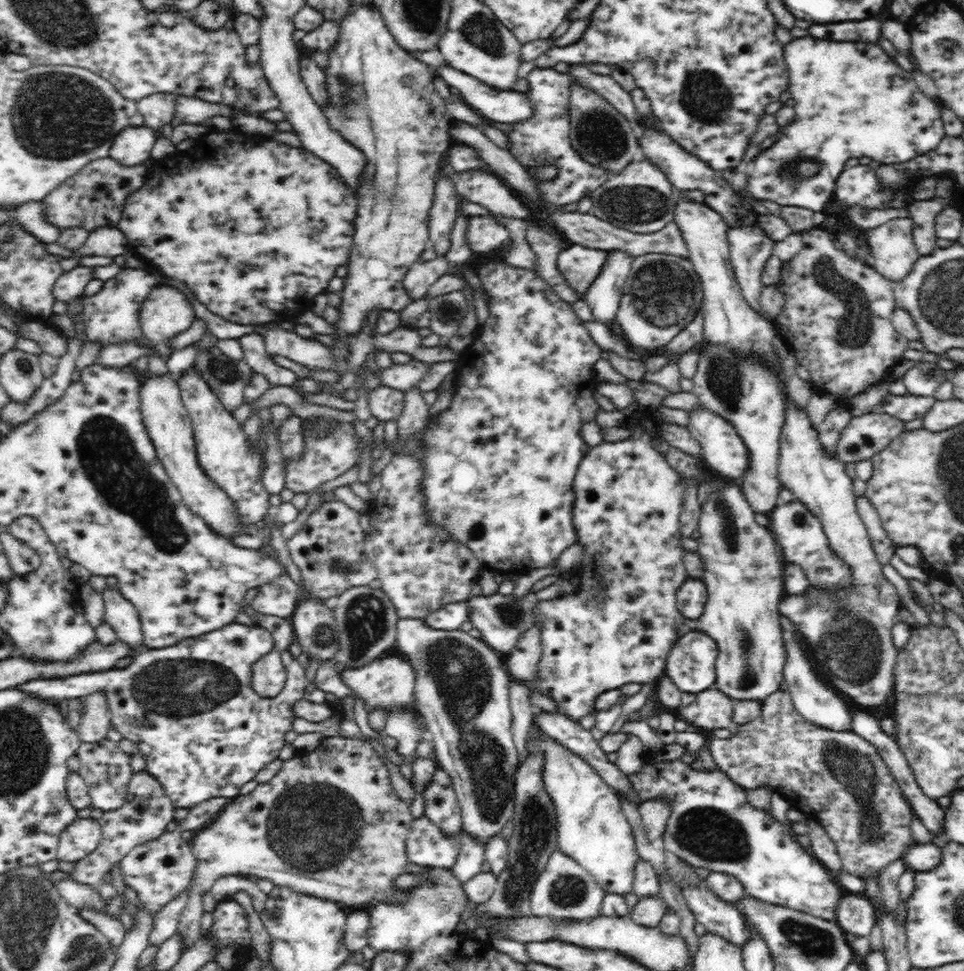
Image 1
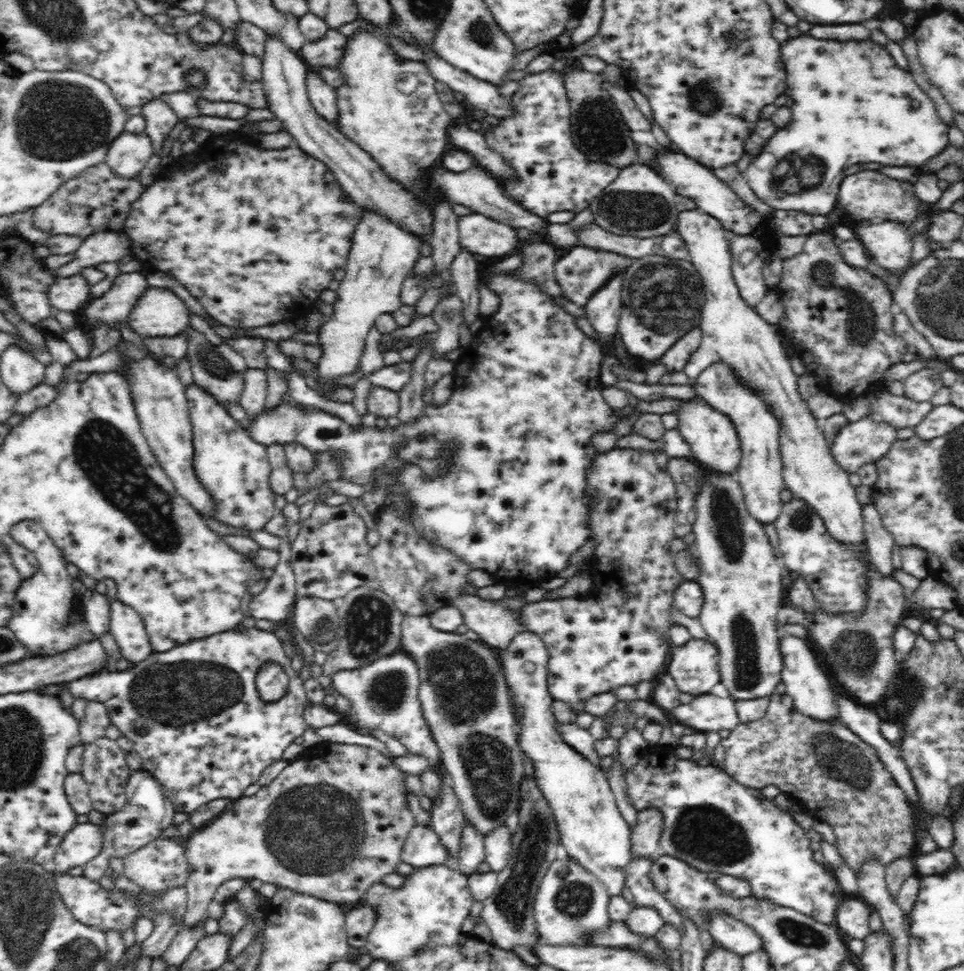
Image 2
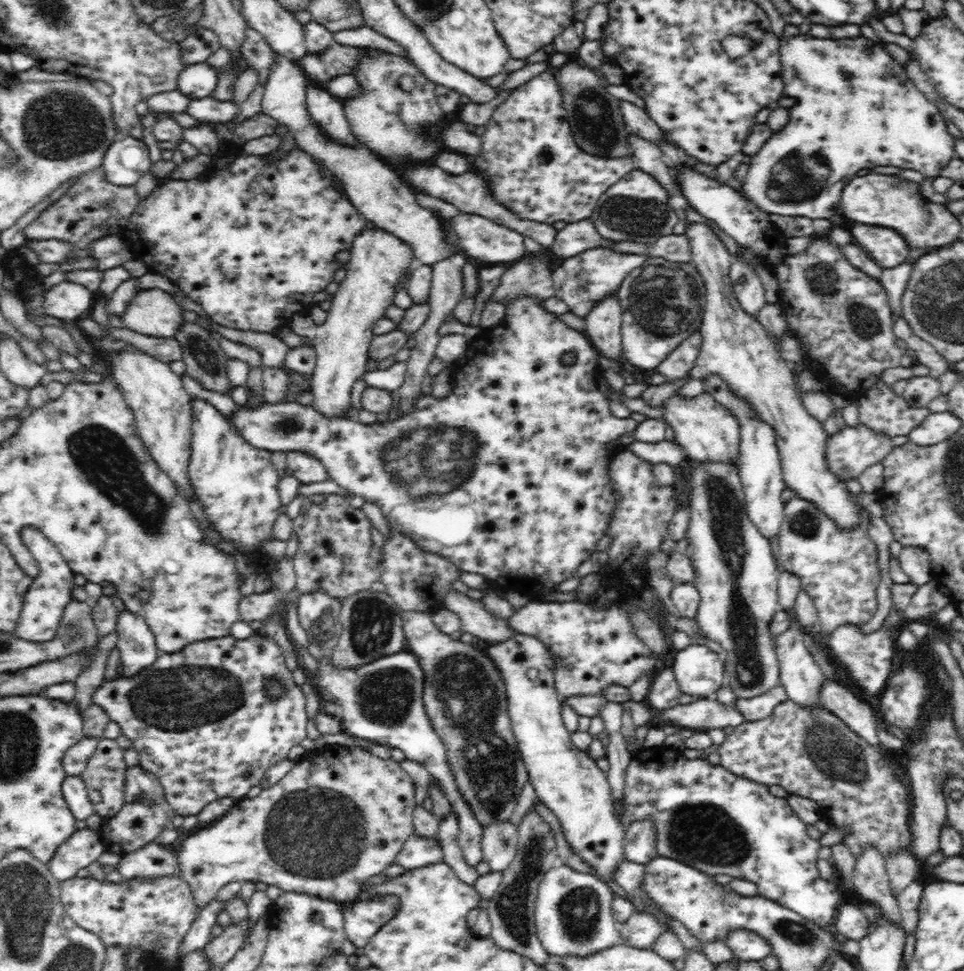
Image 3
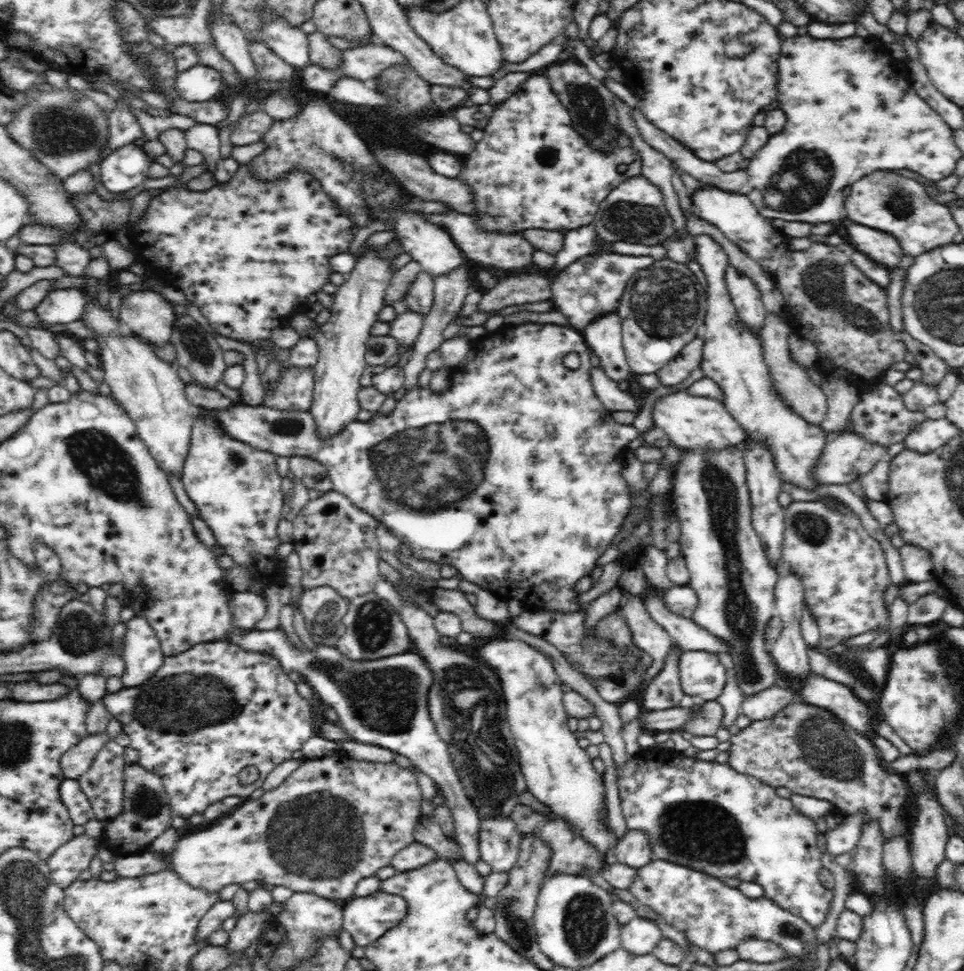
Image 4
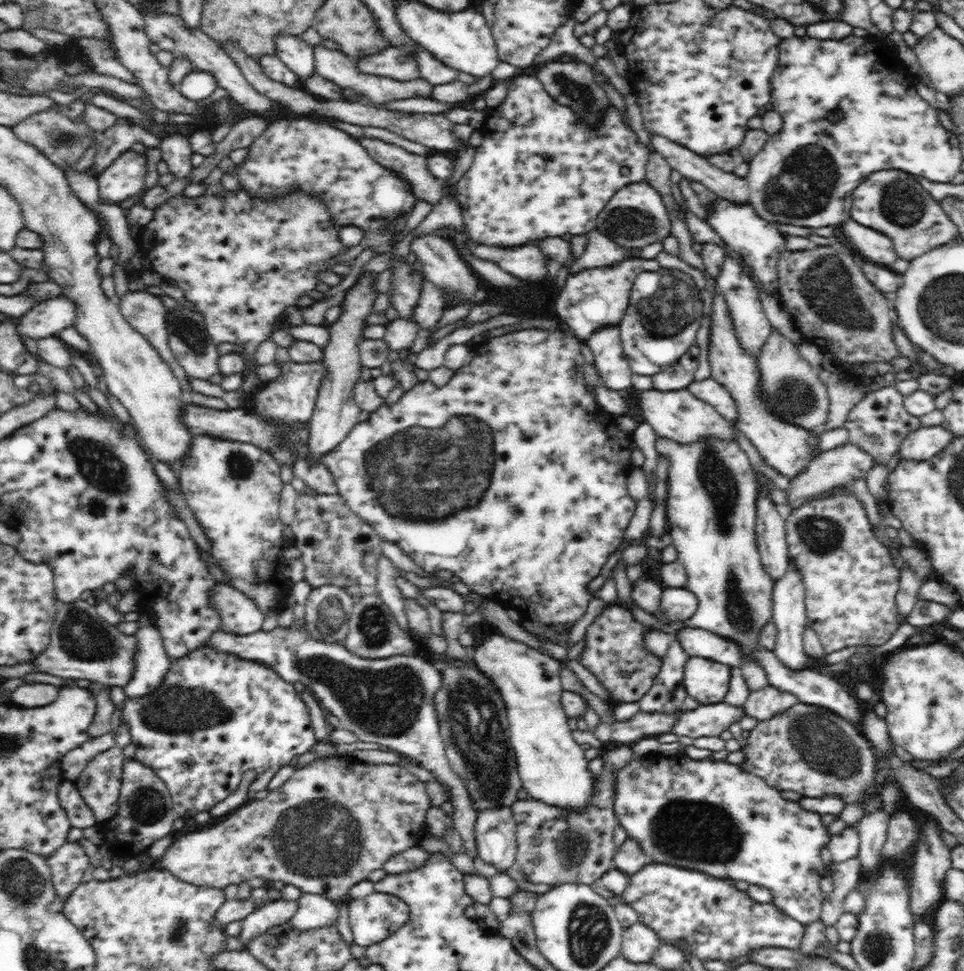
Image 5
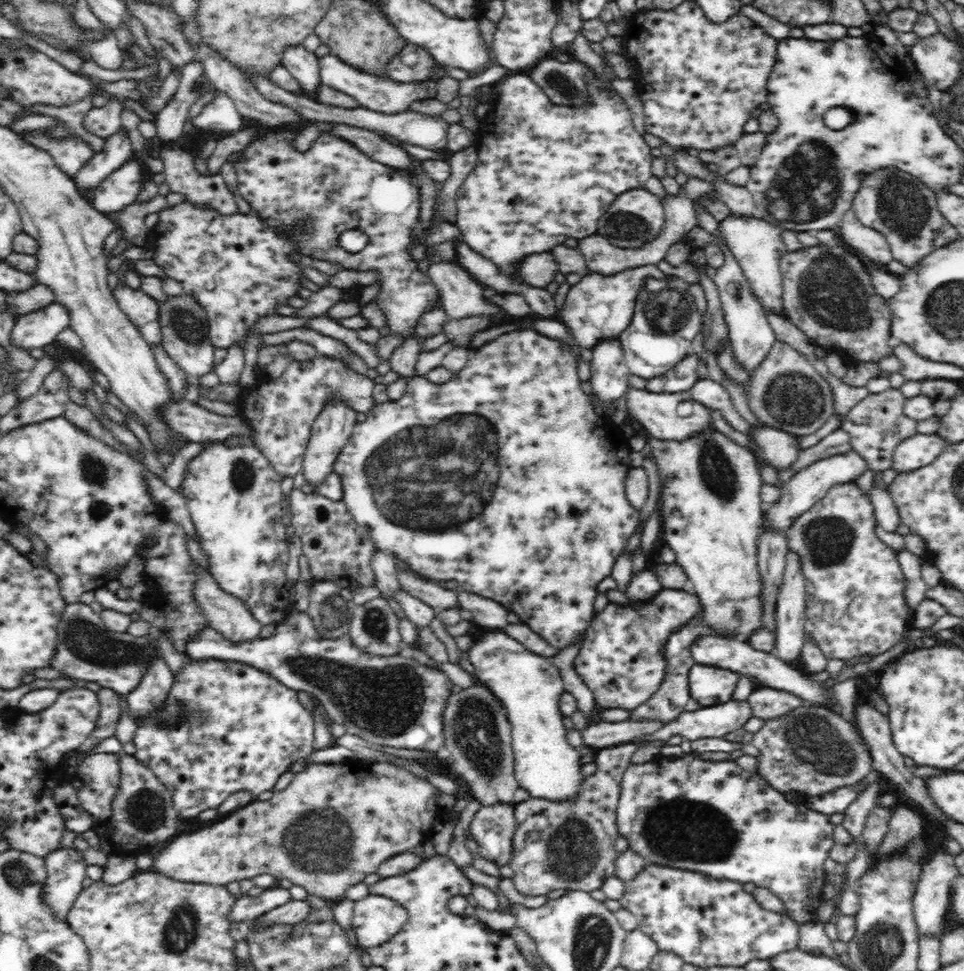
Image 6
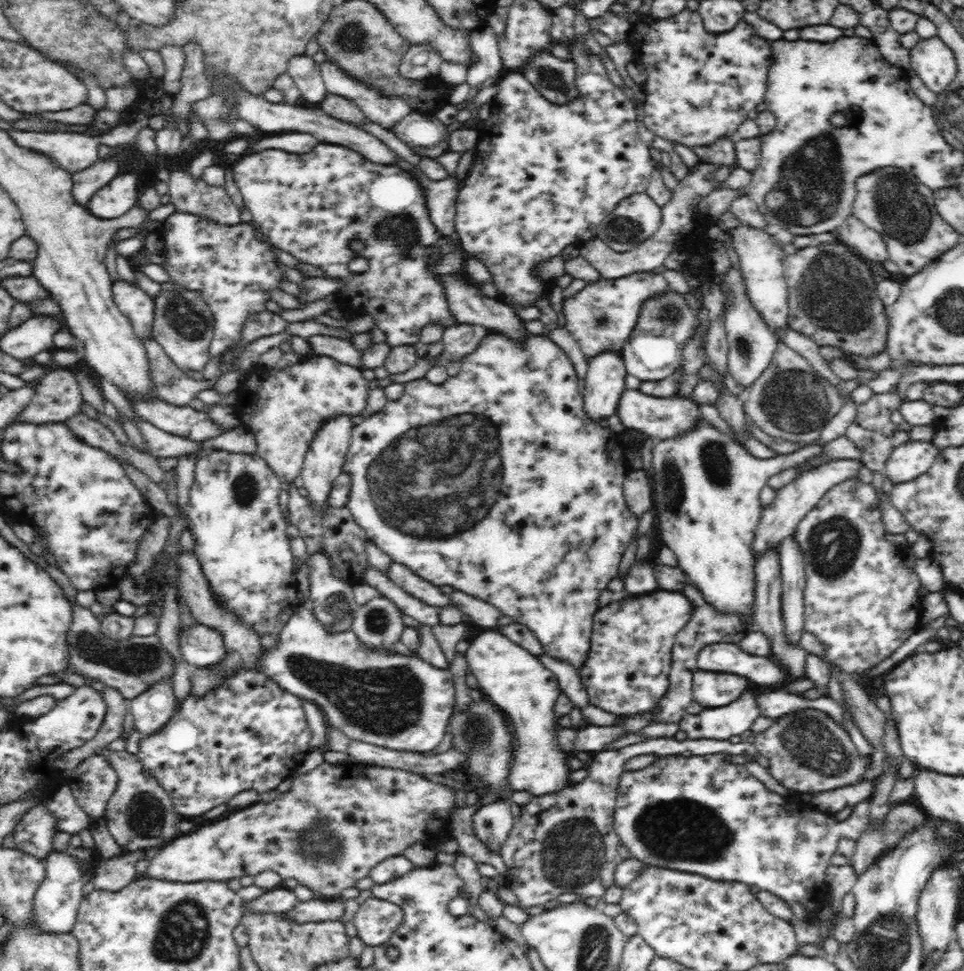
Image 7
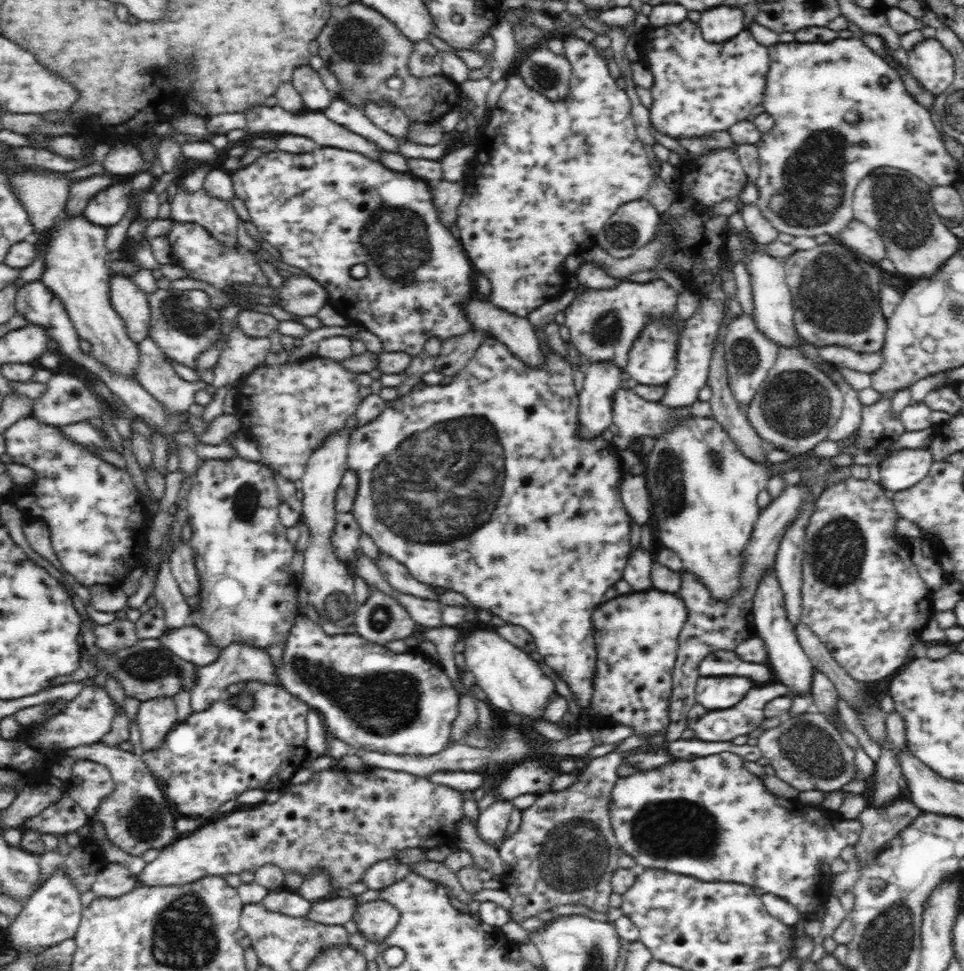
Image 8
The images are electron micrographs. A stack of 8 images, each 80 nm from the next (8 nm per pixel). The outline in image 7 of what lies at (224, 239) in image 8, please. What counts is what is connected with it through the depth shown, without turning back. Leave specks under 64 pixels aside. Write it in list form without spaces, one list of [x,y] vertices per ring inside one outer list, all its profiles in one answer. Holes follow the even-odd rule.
[[[181,165],[169,174],[167,184],[177,212],[209,218],[222,226],[240,224],[241,211],[224,187],[212,187],[202,179],[194,181]]]

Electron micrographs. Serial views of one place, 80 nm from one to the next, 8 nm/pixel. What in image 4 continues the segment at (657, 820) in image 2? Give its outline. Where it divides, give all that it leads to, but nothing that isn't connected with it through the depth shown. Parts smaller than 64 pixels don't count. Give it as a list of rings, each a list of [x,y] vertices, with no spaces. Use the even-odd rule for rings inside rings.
[[[627,830],[614,848],[611,865],[615,863],[639,869],[652,862],[652,847],[649,838],[641,830]]]

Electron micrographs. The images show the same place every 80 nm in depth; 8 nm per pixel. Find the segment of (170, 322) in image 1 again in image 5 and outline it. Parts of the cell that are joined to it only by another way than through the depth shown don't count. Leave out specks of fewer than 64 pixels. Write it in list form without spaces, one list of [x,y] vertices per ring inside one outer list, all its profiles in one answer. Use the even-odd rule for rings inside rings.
[[[143,290],[129,291],[119,299],[121,314],[167,362],[172,374],[180,381],[183,393],[193,391],[190,386],[189,375],[180,367],[168,342],[168,310],[164,308],[159,296],[149,294]]]

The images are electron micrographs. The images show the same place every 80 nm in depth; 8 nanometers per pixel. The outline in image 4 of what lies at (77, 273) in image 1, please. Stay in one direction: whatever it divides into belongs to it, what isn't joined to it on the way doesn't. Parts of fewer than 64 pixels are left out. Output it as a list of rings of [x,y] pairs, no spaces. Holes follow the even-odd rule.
[[[79,288],[52,290],[34,309],[44,324],[68,324],[82,319],[88,295]]]

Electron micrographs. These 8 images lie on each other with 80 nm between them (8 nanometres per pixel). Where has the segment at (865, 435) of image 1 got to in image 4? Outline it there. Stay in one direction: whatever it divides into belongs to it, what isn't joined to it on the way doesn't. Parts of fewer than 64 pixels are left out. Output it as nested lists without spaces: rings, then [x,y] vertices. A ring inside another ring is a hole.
[[[847,430],[844,434],[829,437],[811,476],[819,484],[849,484],[858,481],[860,476],[870,472],[878,461],[884,459],[887,449],[879,444],[870,444],[864,437]]]

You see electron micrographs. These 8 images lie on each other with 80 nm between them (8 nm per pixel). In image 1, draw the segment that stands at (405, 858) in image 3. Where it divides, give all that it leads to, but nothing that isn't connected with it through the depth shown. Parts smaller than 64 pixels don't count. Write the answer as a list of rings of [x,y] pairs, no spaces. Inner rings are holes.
[[[425,814],[412,821],[406,841],[408,862],[432,869],[451,869],[459,854],[458,834],[444,834]]]

